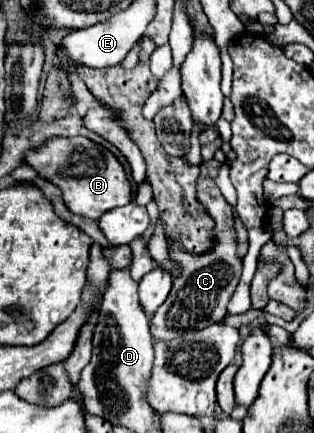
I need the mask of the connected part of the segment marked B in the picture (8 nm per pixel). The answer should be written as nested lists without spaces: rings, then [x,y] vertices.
[[[50,137],[40,147],[28,149],[24,153],[24,163],[62,191],[64,205],[74,215],[98,219],[102,213],[132,201],[132,185],[124,167],[108,149],[86,137]]]

